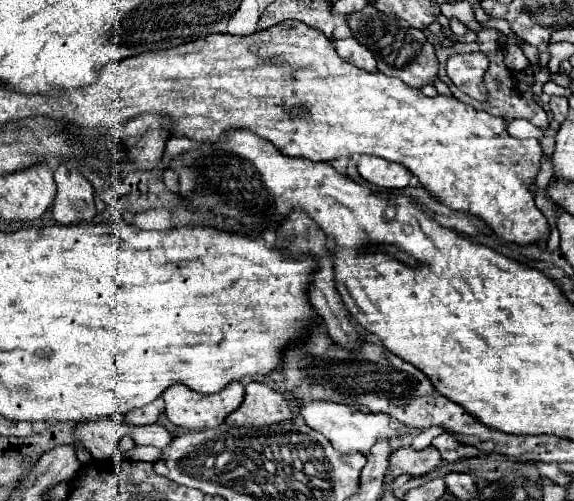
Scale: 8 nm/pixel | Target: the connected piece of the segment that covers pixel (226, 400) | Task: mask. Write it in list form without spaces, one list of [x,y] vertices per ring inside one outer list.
[[[241,382],[229,384],[227,388],[223,388],[223,392],[211,394],[211,396],[199,396],[197,392],[191,392],[189,388],[183,388],[183,384],[175,384],[171,388],[167,388],[163,392],[163,400],[165,400],[165,414],[169,418],[171,424],[187,428],[187,430],[207,430],[207,428],[217,428],[219,424],[223,424],[223,420],[241,406],[245,398],[245,388]]]

